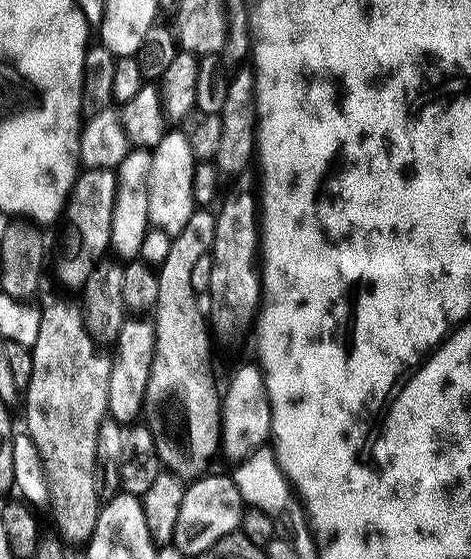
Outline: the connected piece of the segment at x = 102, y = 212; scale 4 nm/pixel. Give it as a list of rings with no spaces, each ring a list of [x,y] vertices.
[[[93,168],[80,170],[71,186],[71,195],[67,198],[65,220],[67,219],[67,244],[63,247],[63,256],[55,263],[55,275],[67,287],[82,289],[89,281],[89,273],[99,266],[108,254],[111,246],[111,226],[113,225],[113,205],[115,204],[114,170]]]

